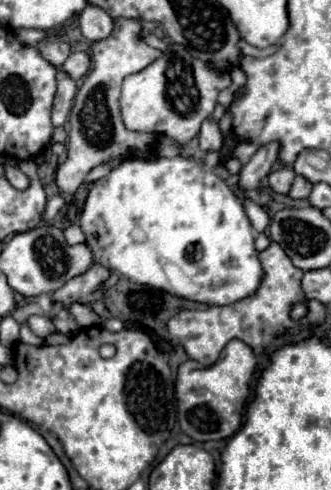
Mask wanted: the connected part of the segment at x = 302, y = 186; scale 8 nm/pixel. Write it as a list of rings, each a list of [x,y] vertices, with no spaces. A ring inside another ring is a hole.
[[[297,176],[295,182],[293,182],[293,188],[289,192],[289,198],[293,198],[293,200],[305,200],[305,198],[309,198],[311,188],[313,188],[311,182],[303,180],[303,176]]]

